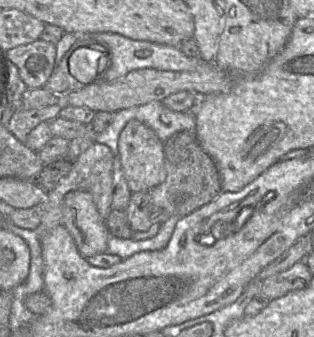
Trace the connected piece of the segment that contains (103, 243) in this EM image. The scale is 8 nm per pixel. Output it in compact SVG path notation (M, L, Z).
M74 190L66 194L63 205L62 225L73 237L82 256L106 253L110 233L98 212L91 193Z

